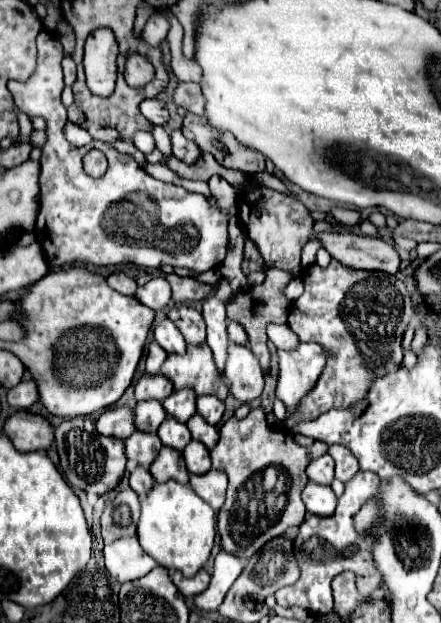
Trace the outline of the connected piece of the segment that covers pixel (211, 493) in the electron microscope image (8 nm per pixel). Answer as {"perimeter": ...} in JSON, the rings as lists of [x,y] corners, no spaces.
{"perimeter":[[[210,470],[200,476],[190,476],[190,486],[196,490],[196,494],[206,500],[216,512],[226,500],[226,484],[228,476],[222,470]]]}

